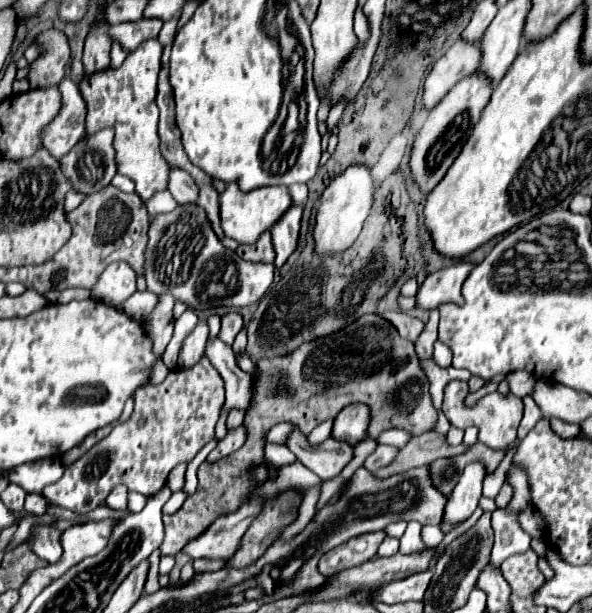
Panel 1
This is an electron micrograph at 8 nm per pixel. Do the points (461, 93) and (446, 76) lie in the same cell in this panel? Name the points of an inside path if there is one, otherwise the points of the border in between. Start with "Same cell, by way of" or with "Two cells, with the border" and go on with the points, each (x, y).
Two cells, with the border (428, 111), (434, 108), (456, 84), (459, 84), (460, 80), (477, 72)

